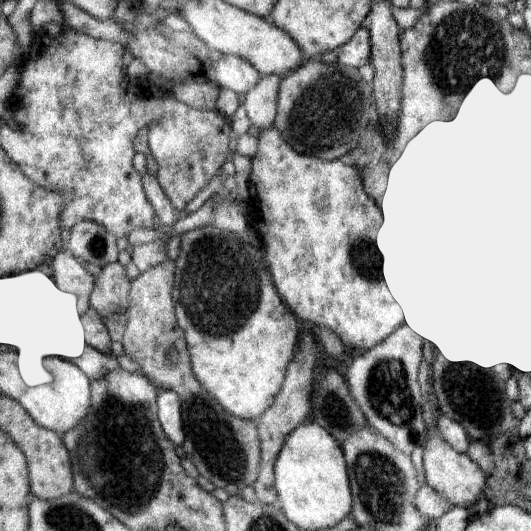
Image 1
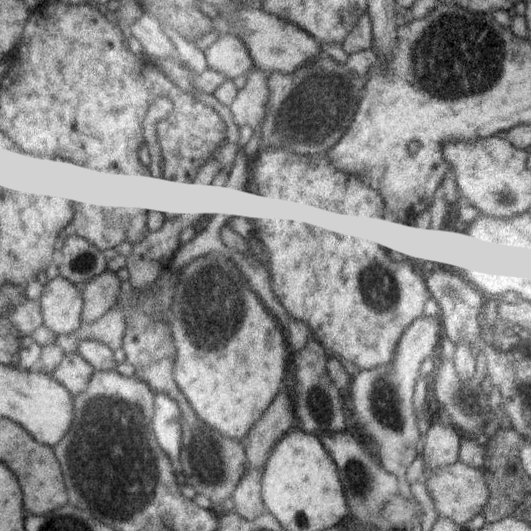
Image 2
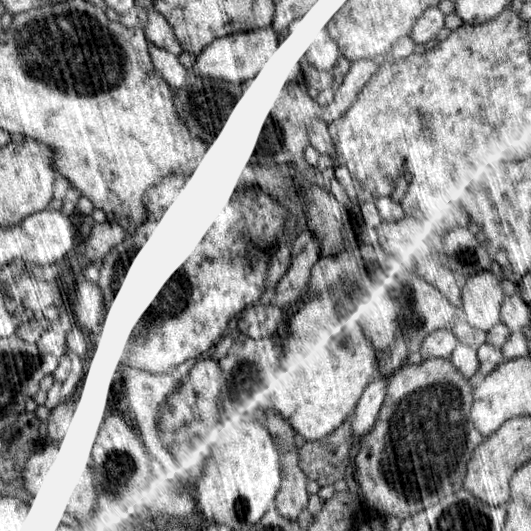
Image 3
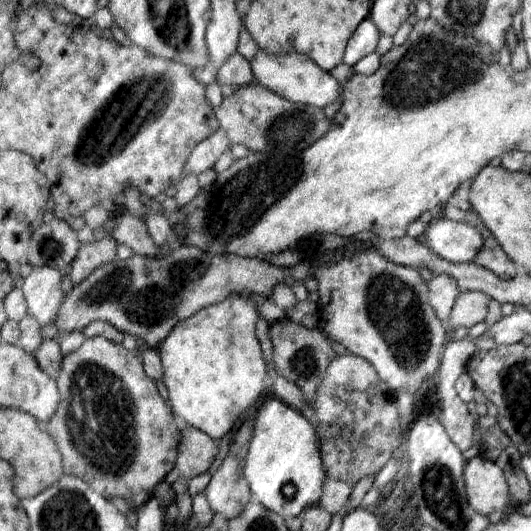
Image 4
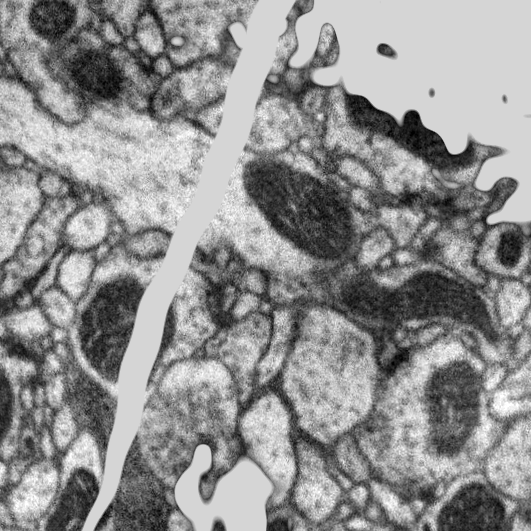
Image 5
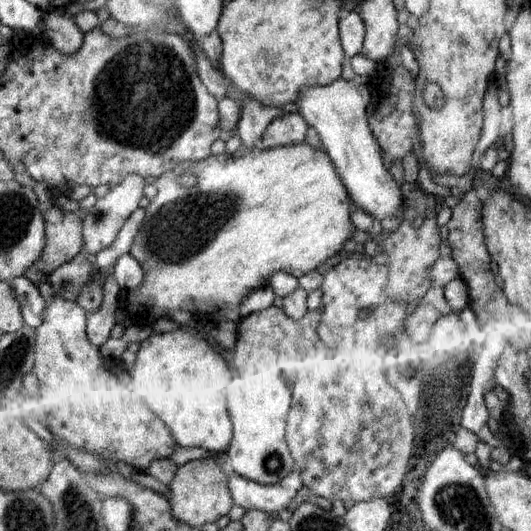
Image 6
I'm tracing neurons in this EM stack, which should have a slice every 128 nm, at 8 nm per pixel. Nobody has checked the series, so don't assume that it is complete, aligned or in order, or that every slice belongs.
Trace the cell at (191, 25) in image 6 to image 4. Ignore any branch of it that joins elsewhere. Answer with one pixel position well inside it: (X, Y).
(223, 32)

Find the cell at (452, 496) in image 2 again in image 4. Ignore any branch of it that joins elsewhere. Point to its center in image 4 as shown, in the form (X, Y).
(486, 483)

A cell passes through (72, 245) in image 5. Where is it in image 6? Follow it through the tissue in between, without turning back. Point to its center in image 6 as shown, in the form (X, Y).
(338, 112)

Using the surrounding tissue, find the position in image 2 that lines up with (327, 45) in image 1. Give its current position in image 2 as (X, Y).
(330, 30)

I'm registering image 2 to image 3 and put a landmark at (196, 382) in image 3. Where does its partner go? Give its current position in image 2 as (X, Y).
(353, 391)

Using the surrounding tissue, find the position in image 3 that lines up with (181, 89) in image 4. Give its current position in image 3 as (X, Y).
(364, 89)

